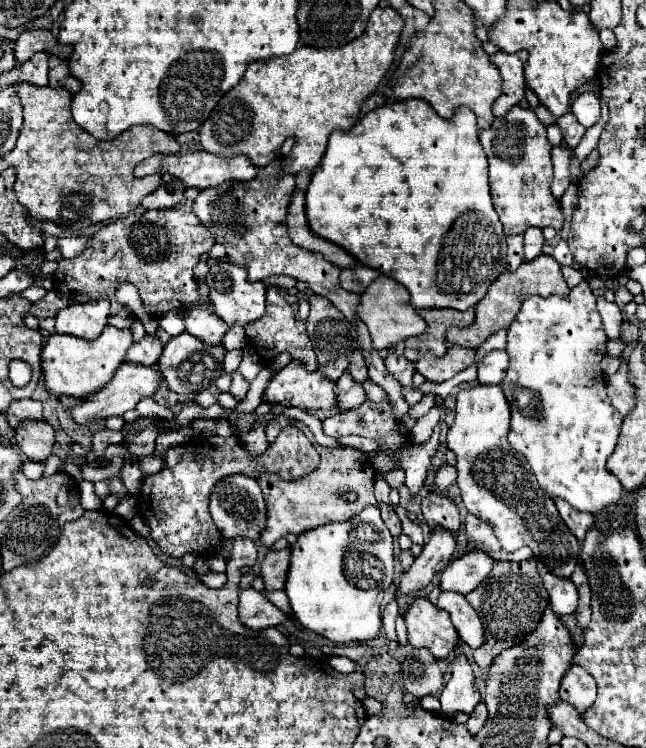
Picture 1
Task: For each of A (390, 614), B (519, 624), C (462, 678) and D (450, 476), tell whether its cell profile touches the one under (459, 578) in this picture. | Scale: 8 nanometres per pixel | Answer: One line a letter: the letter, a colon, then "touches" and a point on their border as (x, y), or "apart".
A: apart
B: touches (482, 580)
C: apart
D: apart

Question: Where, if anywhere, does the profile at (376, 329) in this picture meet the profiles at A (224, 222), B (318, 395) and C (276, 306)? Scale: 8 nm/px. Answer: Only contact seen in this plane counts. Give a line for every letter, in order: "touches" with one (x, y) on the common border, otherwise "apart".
A: touches (365, 325)
B: apart
C: apart

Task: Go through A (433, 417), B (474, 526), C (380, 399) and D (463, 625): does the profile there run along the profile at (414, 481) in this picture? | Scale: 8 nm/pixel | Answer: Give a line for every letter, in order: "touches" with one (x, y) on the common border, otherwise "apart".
A: touches (427, 439)
B: apart
C: touches (403, 447)
D: apart

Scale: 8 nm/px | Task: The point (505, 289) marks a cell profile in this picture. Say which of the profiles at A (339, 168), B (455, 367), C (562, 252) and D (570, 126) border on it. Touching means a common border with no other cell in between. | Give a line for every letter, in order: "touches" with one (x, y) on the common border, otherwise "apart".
A: touches (490, 287)
B: touches (462, 346)
C: touches (556, 260)
D: apart

